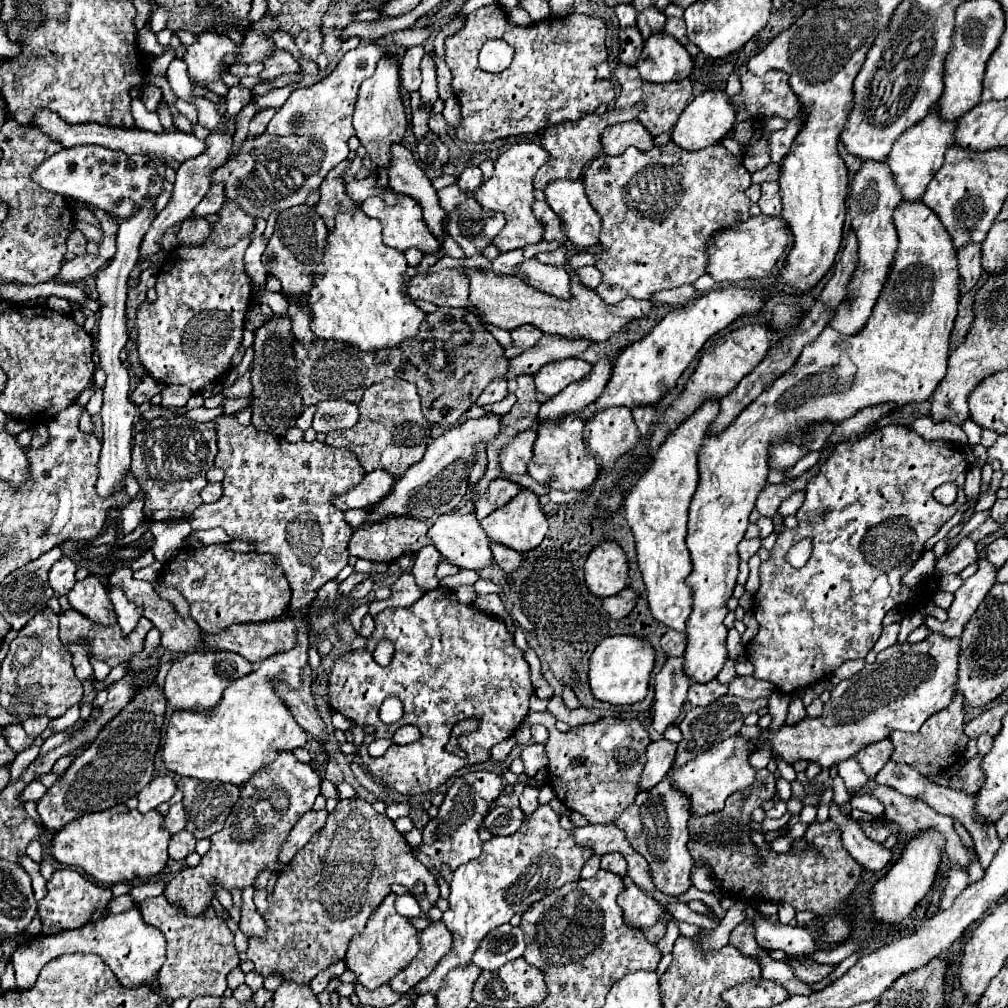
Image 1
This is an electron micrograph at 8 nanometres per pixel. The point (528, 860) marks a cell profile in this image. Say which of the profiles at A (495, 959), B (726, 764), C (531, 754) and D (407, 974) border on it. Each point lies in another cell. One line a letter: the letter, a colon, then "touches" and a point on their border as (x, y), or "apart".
A: touches (484, 937)
B: apart
C: apart
D: touches (442, 957)

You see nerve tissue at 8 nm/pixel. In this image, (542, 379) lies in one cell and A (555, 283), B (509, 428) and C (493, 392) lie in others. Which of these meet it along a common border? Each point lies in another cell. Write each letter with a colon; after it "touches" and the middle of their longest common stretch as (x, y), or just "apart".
A: apart
B: touches (534, 383)
C: apart

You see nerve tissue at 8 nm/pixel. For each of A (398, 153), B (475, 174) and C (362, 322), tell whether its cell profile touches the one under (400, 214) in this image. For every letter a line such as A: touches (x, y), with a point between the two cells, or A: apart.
A: touches (422, 215)
B: apart
C: touches (381, 230)

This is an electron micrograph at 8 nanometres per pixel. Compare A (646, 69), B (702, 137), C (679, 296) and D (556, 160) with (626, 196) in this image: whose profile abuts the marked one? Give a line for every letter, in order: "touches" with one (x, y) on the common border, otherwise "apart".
A: apart
B: touches (691, 150)
C: touches (670, 288)
D: touches (588, 164)

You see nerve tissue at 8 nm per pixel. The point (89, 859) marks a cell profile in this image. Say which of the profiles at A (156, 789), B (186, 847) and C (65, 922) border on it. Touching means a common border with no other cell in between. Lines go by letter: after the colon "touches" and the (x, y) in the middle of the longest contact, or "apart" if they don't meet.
A: touches (145, 812)
B: touches (167, 846)
C: touches (95, 882)

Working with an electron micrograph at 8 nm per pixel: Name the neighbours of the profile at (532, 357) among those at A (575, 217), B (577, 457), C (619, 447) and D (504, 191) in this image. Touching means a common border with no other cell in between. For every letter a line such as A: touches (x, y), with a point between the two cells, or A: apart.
A: apart
B: apart
C: apart
D: apart

